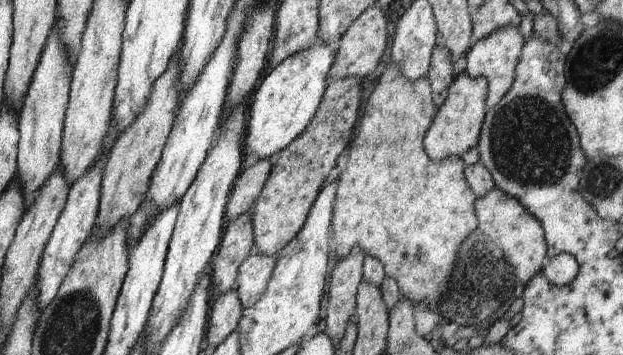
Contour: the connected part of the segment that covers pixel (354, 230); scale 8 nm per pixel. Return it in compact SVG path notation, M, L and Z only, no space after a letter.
M391 60L365 104L359 130L349 146L347 170L337 186L331 226L331 243L338 259L346 257L353 247L361 248L365 255L374 256L383 264L385 274L393 278L413 305L426 302L435 313L439 313L440 298L454 278L459 245L478 225L474 213L477 197L465 180L461 157L434 161L423 150L425 133L437 109L429 79L425 76L410 81Z

